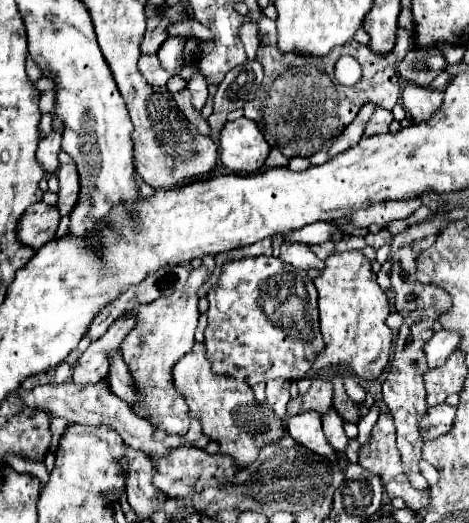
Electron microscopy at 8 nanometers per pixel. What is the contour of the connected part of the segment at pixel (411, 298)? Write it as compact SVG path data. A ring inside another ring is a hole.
M438 218L412 224L408 230L404 230L402 234L398 234L392 240L392 252L390 252L390 260L394 264L394 268L392 268L392 290L396 292L394 308L396 308L396 312L400 312L404 316L404 324L398 330L396 346L392 350L392 358L390 358L388 368L386 368L386 380L382 384L382 394L384 394L384 404L388 406L388 410L394 416L396 434L398 434L398 450L402 454L404 470L406 470L414 488L426 486L426 478L420 474L420 468L418 468L418 462L422 458L422 444L424 444L422 434L418 430L418 422L422 420L422 416L426 412L422 406L422 400L426 400L422 374L428 368L426 352L422 352L422 346L434 334L432 324L438 320L438 312L444 312L450 308L450 296L438 286L420 284L416 280L414 260L418 256L418 250L412 250L410 246L412 246L412 242L416 242L420 238L426 238L430 234L438 234L444 226L446 226L446 222L438 220Z

